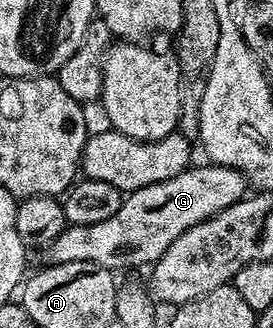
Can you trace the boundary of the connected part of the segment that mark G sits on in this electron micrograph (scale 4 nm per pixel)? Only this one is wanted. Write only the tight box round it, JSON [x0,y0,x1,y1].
[49,164,248,271]

